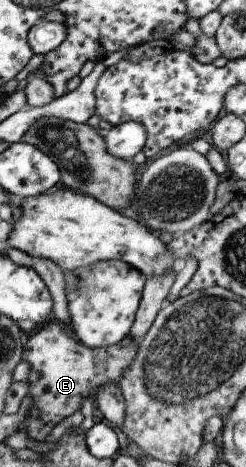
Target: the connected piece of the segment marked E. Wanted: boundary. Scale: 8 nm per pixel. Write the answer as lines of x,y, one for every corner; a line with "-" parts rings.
54,319
43,323
33,333
24,336
21,361
30,366
25,379
32,405
25,412
18,431
24,432
32,441
45,443
45,437
53,431
55,425
81,409
82,399
95,399
97,387
119,381
121,373
131,365
137,353
138,341
129,339
129,335
108,347
87,347
71,334
59,321

